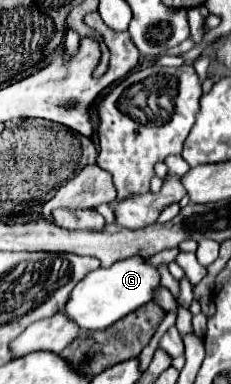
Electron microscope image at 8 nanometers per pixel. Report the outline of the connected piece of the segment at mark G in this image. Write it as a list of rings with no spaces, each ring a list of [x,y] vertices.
[[[135,255],[121,259],[111,267],[99,267],[89,273],[71,293],[71,299],[65,305],[65,313],[77,321],[81,329],[105,329],[123,319],[125,315],[137,311],[145,303],[153,301],[155,291],[161,287],[159,271],[155,265],[147,263],[145,257]]]

